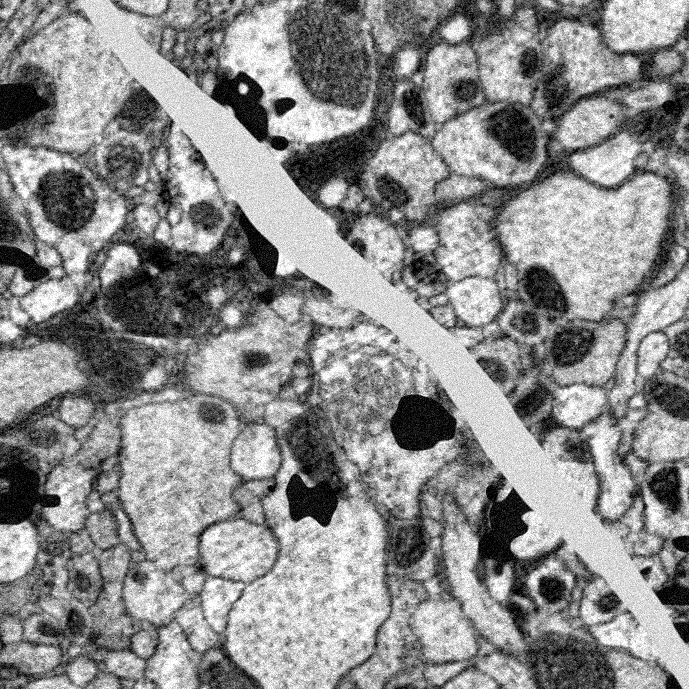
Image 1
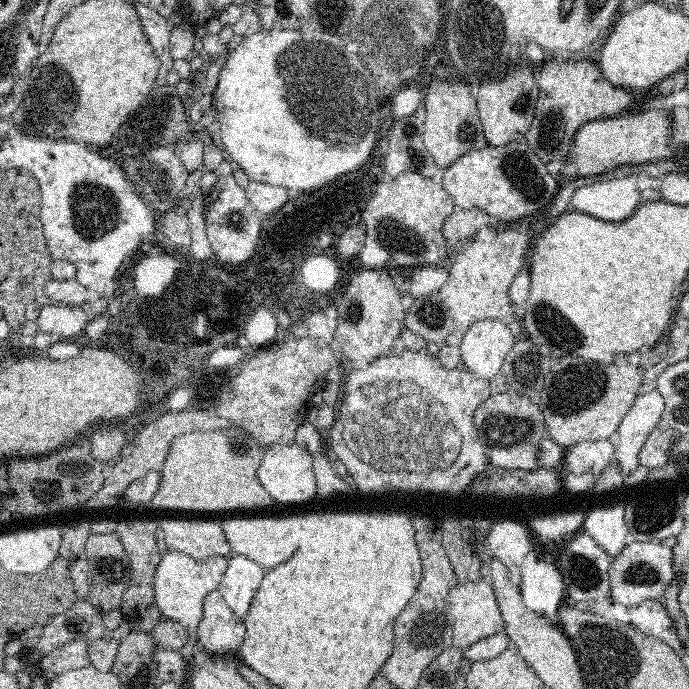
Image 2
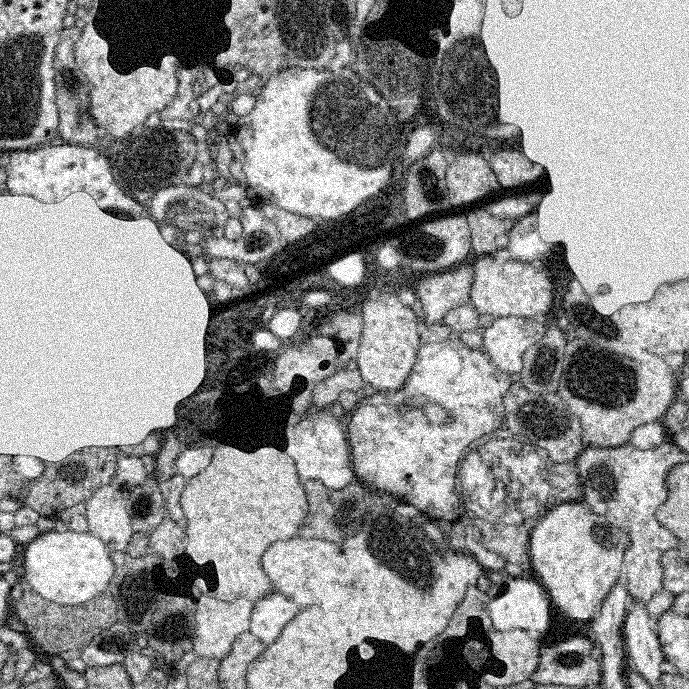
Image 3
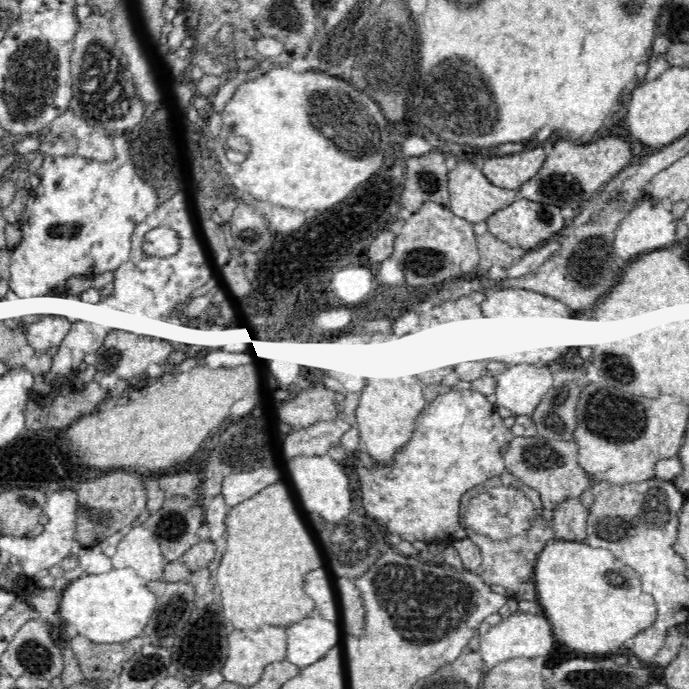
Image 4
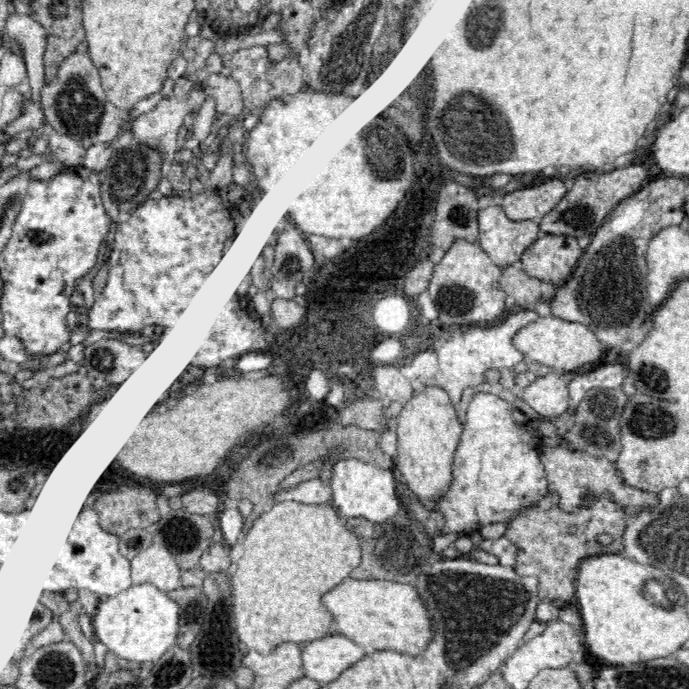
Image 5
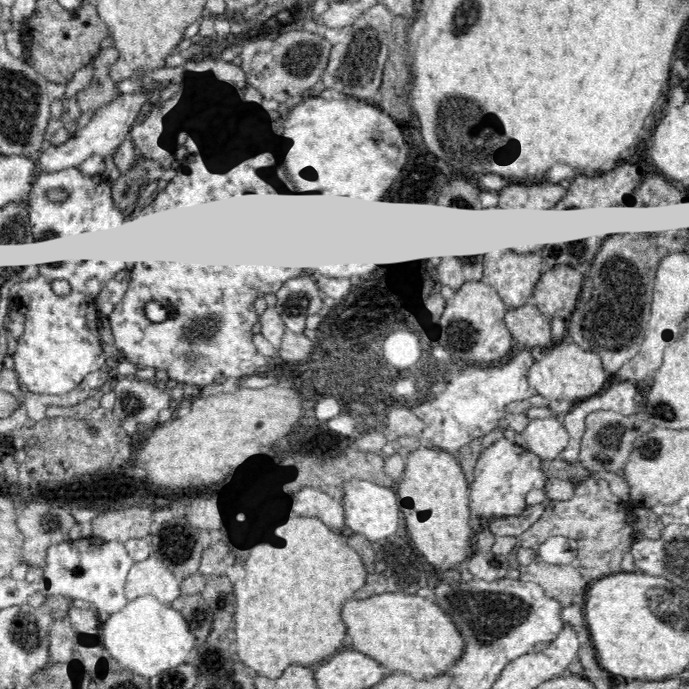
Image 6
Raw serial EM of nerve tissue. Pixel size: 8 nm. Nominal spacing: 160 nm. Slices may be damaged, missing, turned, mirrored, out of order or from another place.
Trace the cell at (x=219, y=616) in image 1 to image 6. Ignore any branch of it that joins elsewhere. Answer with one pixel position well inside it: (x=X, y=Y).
(x=341, y=675)

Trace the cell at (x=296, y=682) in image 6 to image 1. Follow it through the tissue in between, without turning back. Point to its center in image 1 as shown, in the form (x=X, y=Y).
(x=150, y=593)

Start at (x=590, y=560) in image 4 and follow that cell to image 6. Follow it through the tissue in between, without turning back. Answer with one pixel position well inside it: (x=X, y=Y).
(x=644, y=627)

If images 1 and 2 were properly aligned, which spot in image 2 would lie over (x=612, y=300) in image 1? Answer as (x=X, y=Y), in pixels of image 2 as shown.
(x=604, y=328)

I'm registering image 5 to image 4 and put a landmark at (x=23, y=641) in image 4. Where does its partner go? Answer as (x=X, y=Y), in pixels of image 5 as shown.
(x=34, y=644)

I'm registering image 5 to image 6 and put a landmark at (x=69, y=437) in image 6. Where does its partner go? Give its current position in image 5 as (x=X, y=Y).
(x=54, y=413)

